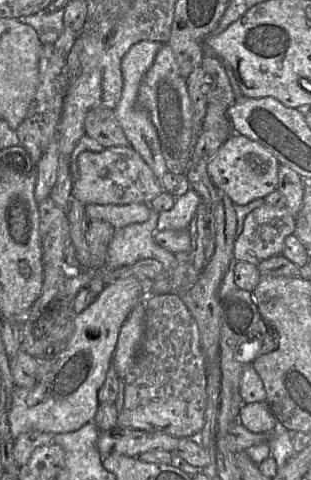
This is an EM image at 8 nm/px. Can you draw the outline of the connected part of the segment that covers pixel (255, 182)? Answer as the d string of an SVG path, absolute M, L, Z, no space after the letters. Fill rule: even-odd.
M233 133L208 163L207 171L213 184L234 204L245 205L255 199L265 198L277 189L279 166L276 157L263 145L246 136Z

